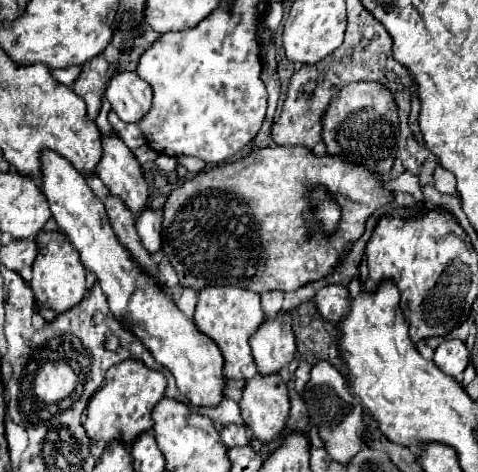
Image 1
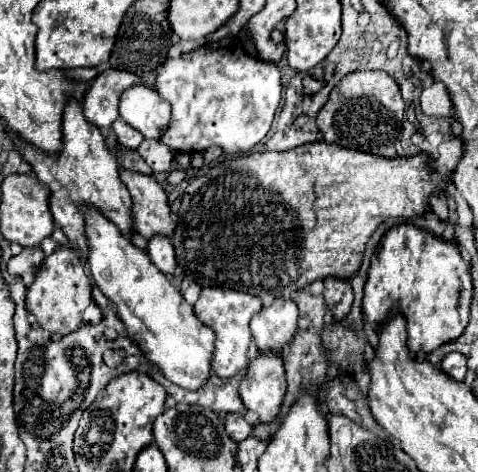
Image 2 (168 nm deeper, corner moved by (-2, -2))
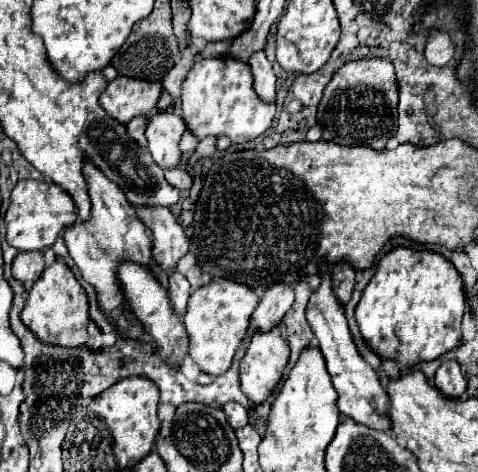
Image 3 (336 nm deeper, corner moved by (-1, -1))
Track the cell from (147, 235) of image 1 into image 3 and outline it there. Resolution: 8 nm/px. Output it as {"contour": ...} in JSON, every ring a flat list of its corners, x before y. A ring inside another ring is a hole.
{"contour":[[172,273,170,275,170,287,168,287,168,295,170,295,170,305,176,311,178,317,182,317,186,313,186,301,190,297,190,283,182,273]]}

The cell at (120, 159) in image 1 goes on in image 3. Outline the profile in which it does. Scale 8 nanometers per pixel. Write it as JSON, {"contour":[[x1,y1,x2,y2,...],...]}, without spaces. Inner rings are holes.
{"contour":[[138,207,136,215,154,235,154,261,166,275,170,275,176,271,178,261,188,253,190,243,184,227,166,207]]}

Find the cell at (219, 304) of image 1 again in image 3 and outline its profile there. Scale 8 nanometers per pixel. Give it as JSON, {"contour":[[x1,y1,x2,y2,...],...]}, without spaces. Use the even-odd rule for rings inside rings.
{"contour":[[218,279,208,285,202,285,190,295,182,323,190,339,188,355,200,365,204,373,222,375,228,371,240,341,246,335,256,305,258,305,258,297,250,287,244,287,242,283,228,279]]}

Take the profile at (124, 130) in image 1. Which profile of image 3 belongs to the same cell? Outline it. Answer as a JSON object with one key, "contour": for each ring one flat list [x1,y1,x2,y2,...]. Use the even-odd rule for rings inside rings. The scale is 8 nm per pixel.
{"contour":[[136,117,136,119,132,119,132,121,126,125,126,127,128,127,128,135,130,135,134,141,138,141,142,147,148,145,146,135,144,135,146,123,148,123,148,117]]}

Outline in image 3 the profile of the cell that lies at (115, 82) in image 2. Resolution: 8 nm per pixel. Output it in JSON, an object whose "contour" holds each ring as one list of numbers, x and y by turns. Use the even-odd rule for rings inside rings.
{"contour":[[116,77,100,95,100,105,116,121,128,123,128,119,152,113,162,91,163,86,160,83]]}

